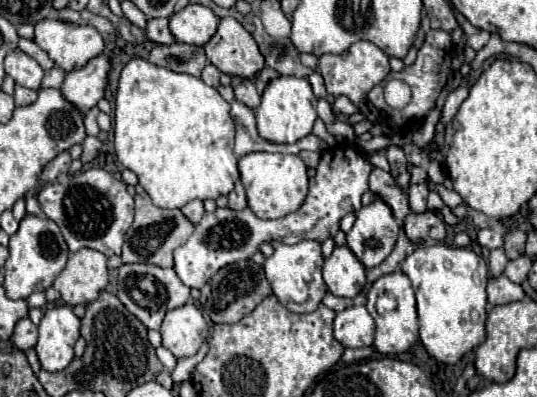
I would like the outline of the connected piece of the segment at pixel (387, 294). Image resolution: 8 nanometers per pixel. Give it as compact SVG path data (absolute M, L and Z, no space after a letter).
M402 271L382 275L368 291L366 309L376 323L374 349L382 355L398 355L408 351L418 341L418 319L416 319L416 299L410 279Z

